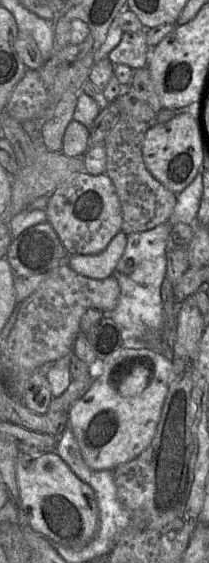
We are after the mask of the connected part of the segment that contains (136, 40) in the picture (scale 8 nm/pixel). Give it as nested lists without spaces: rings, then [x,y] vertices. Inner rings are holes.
[[[146,29],[135,32],[123,32],[120,43],[109,53],[108,58],[113,64],[125,64],[137,70],[147,67],[149,49]]]

